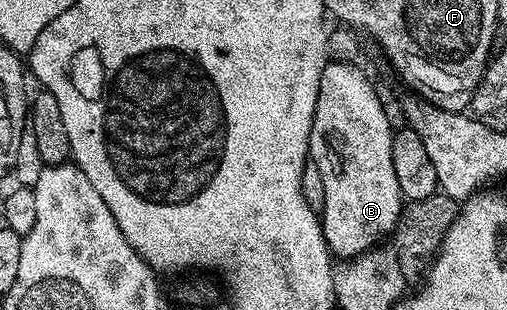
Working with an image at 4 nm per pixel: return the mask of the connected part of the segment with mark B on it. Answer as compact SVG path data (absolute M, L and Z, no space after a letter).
M328 63L321 75L319 82L319 98L315 106L315 114L313 115L313 125L309 131L309 159L315 162L315 166L319 166L319 174L323 178L323 210L319 213L321 218L321 229L325 235L325 241L329 247L330 253L337 258L348 258L358 256L369 251L370 248L378 247L382 243L381 240L390 235L393 227L397 224L398 218L401 216L403 207L403 197L399 190L399 182L395 178L395 166L391 166L391 142L393 141L394 129L390 128L387 117L383 114L383 107L379 104L379 99L376 98L376 90L374 81L369 81L365 77L365 72L361 68L357 68L356 63L351 64L335 64Z

